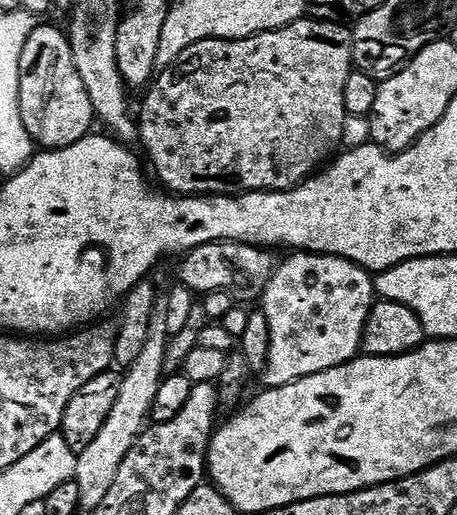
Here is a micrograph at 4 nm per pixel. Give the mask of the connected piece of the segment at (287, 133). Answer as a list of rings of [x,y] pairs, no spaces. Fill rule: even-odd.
[[[305,16],[300,21],[291,22],[280,30],[267,30],[265,34],[255,34],[249,38],[207,38],[186,48],[186,52],[182,52],[178,60],[163,67],[147,87],[143,95],[144,103],[140,106],[140,114],[138,113],[138,142],[139,145],[144,145],[144,150],[148,153],[157,176],[160,177],[159,185],[176,196],[249,194],[255,190],[292,190],[305,178],[310,178],[317,173],[341,149],[344,141],[342,128],[349,116],[344,103],[344,93],[346,80],[354,69],[352,31],[347,25],[344,25],[345,27],[339,25],[344,24],[336,20],[321,20],[316,16]]]

